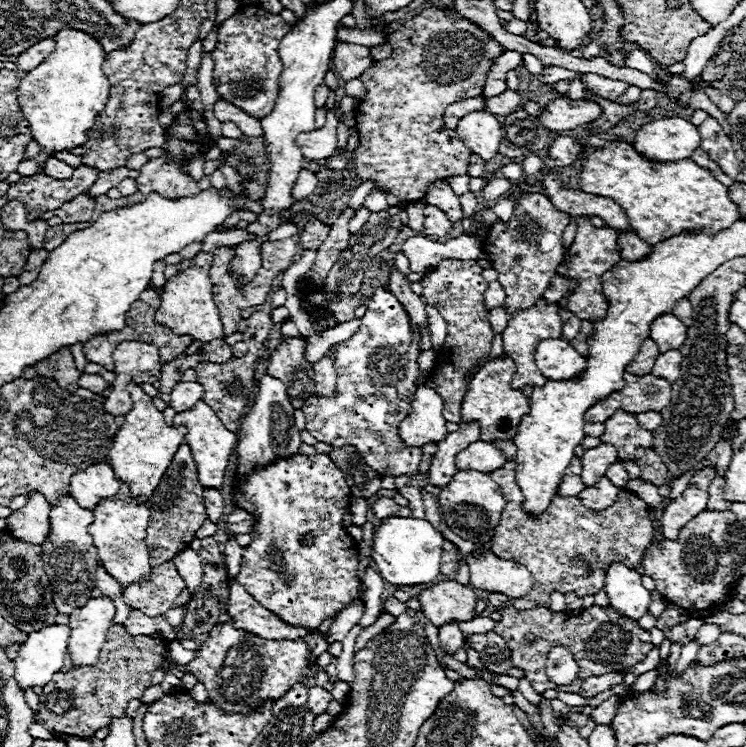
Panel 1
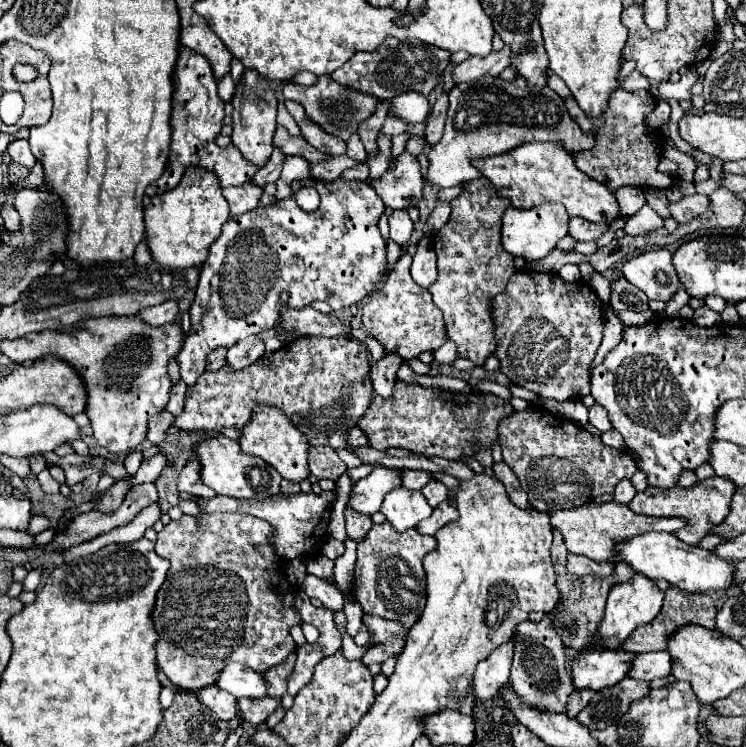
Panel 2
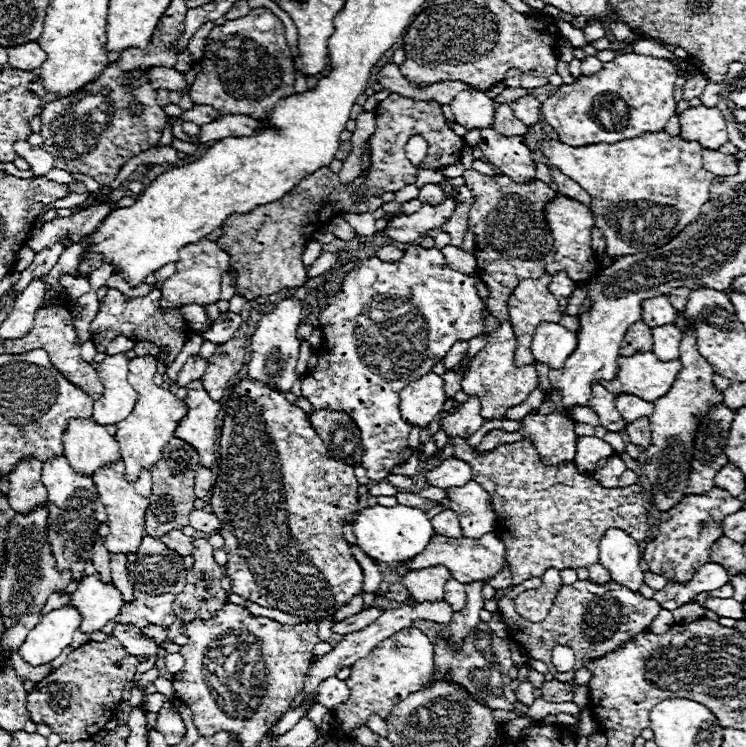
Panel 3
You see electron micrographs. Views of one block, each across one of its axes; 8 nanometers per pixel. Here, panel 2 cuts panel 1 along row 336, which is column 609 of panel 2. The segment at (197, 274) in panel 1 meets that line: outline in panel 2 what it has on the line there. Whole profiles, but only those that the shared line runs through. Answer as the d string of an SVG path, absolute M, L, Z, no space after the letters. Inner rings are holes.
M528 142L506 154L474 160L472 166L490 180L500 198L508 198L514 208L532 208L544 202L558 202L566 208L568 216L578 216L588 222L614 222L618 218L618 202L610 190L600 182L582 174L574 158L560 150L554 142Z

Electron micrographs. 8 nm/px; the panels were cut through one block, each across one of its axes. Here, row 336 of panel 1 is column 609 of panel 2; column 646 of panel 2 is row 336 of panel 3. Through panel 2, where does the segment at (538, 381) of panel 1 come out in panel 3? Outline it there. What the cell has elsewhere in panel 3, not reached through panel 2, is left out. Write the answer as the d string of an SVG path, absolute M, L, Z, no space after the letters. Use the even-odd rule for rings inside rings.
M544 272L540 278L526 278L522 280L510 300L508 300L508 320L514 328L514 334L516 334L516 356L514 356L514 364L518 366L524 366L524 364L532 364L536 362L534 356L532 356L532 350L530 350L530 342L532 342L532 336L534 336L534 330L540 322L560 322L560 312L558 312L558 300L554 298L554 294L550 294L548 290L548 284L550 284L552 276L548 272Z

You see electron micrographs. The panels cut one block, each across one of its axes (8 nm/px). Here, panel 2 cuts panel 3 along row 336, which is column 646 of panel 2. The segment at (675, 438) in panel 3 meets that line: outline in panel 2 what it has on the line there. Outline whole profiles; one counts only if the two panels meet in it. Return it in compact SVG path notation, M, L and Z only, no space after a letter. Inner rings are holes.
M624 678L622 682L596 692L588 706L576 718L590 730L604 730L620 716L624 716L634 700L648 696L650 690L650 684L644 680Z

